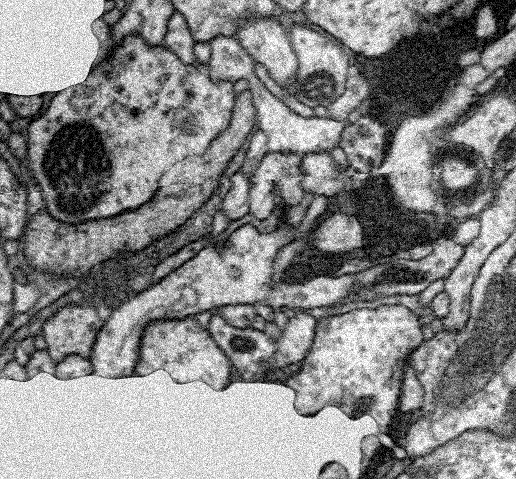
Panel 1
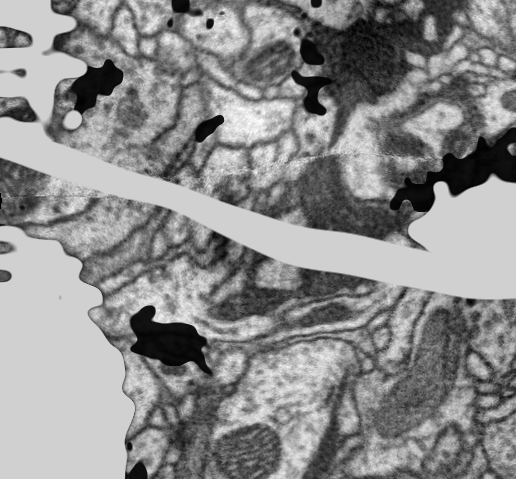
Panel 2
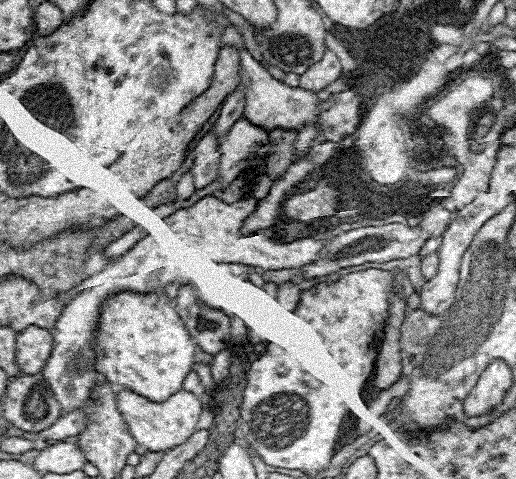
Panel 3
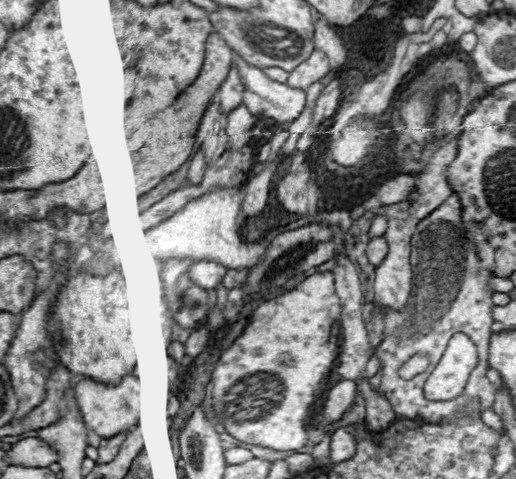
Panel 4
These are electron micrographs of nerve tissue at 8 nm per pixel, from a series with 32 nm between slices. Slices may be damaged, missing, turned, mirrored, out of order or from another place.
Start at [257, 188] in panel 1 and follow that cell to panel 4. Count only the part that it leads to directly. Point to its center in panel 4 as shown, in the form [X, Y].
[240, 123]

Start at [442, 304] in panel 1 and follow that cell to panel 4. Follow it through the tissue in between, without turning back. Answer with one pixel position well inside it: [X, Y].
[379, 247]

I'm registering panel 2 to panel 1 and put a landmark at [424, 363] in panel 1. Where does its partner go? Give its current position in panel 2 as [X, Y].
[361, 393]

